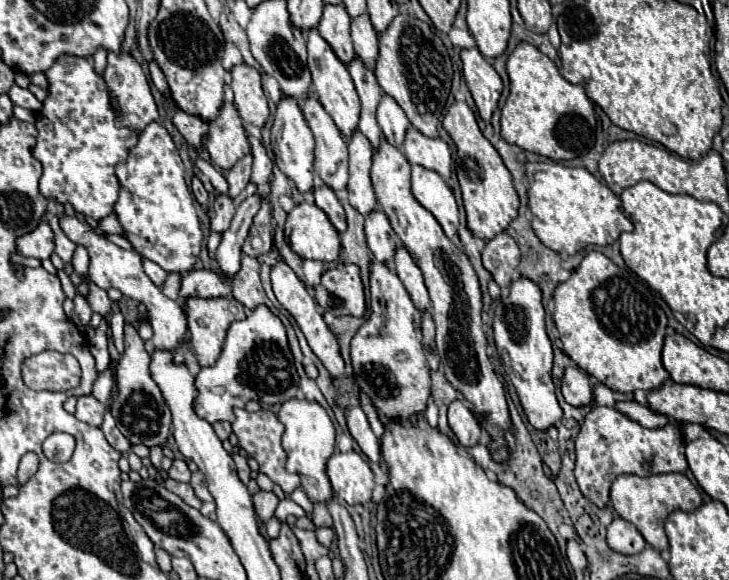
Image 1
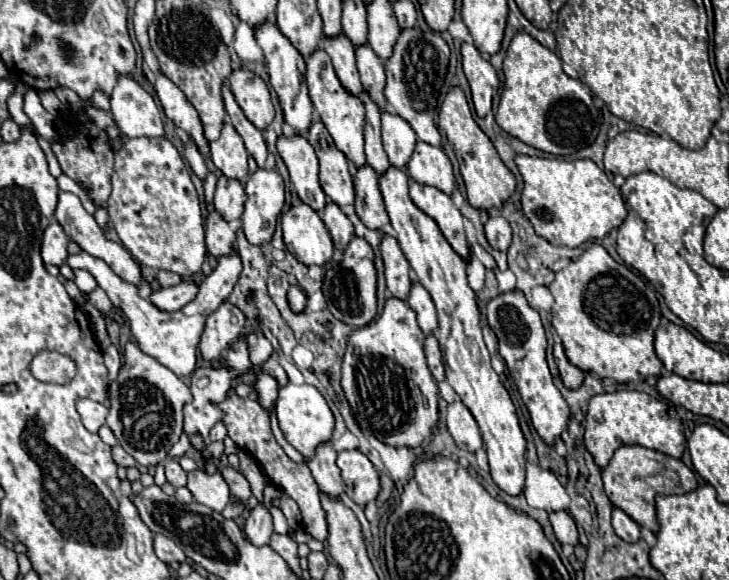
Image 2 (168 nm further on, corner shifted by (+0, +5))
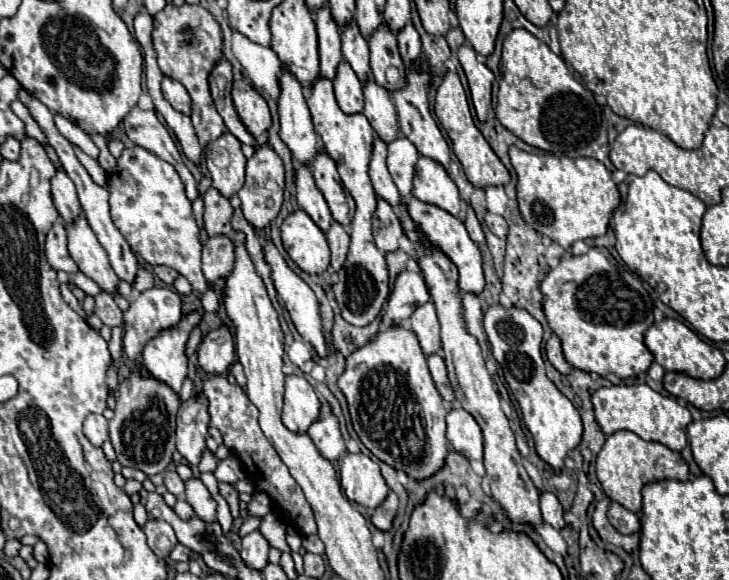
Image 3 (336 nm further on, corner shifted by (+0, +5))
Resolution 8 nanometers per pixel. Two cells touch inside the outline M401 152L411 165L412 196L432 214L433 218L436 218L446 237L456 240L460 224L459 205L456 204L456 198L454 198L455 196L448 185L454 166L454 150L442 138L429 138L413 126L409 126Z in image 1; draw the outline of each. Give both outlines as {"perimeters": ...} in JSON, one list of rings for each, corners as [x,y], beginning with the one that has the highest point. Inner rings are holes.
{"perimeters":[[[[409,126],[401,152],[410,165],[423,166],[426,170],[436,172],[447,182],[451,178],[454,150],[442,138],[429,138]]],[[[411,165],[411,189],[412,196],[436,218],[446,237],[456,240],[459,205],[448,182],[423,166]]]]}

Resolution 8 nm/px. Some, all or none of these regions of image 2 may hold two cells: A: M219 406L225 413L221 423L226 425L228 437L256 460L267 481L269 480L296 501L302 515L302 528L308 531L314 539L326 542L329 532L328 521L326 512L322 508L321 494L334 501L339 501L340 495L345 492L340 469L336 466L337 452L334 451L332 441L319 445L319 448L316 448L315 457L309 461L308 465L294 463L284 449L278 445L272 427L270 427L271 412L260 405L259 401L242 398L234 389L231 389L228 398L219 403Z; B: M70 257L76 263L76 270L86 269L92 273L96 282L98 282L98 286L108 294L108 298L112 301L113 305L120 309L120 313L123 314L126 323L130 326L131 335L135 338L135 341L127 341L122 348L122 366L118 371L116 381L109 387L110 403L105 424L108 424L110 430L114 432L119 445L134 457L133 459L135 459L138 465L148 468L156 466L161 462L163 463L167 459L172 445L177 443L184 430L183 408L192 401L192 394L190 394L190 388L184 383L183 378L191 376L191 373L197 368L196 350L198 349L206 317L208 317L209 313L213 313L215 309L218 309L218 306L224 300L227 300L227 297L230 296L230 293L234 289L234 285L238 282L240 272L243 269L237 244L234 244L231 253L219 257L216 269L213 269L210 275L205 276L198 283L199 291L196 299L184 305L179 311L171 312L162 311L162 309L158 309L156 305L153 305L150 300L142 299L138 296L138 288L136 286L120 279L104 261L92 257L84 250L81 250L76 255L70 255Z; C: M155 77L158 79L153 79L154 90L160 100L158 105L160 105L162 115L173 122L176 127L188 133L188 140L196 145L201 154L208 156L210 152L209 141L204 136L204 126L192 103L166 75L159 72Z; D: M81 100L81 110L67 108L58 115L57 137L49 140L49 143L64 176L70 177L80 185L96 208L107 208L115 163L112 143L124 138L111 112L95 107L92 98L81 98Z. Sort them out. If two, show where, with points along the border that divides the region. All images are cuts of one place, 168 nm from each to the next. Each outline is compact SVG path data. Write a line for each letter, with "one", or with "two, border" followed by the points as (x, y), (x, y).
A: two, border (308, 465), (309, 471), (321, 493)
B: two, border (134, 341), (145, 352), (182, 378)
C: one
D: one

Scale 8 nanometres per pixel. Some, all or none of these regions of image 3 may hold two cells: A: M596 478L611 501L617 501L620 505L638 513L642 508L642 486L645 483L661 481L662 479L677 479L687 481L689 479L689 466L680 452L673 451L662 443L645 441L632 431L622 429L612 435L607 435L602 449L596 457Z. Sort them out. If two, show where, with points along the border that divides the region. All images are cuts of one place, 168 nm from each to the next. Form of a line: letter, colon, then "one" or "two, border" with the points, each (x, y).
A: one

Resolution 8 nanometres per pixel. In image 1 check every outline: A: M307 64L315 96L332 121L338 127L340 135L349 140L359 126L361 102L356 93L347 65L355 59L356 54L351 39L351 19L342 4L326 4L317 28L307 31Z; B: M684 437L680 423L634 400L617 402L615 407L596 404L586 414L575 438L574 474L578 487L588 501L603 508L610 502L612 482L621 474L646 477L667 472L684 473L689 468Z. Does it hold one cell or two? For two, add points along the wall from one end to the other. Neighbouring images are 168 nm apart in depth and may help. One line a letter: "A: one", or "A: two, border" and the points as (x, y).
A: two, border (317, 28), (319, 35), (331, 47), (333, 53), (346, 65)
B: two, border (615, 406), (632, 420), (649, 428), (662, 427), (669, 419)

